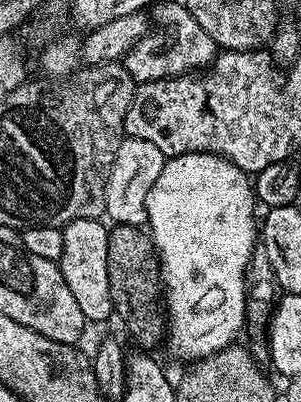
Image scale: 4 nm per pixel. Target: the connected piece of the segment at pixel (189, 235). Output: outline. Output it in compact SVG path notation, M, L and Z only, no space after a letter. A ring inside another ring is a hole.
M181 154L175 158L167 158L160 176L156 176L156 184L152 184L152 192L148 192L146 221L148 233L154 240L154 247L158 249L158 263L162 266L164 309L168 319L168 329L164 342L167 347L170 345L171 356L179 358L180 361L186 362L185 364L193 364L199 358L207 358L224 348L235 345L237 338L234 337L243 333L246 324L246 287L250 259L254 257L256 243L260 238L260 226L256 218L254 222L254 206L256 207L256 197L251 175L220 154Z

